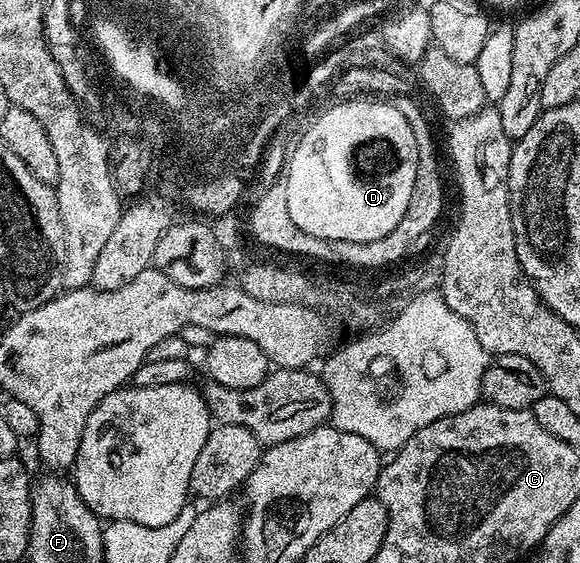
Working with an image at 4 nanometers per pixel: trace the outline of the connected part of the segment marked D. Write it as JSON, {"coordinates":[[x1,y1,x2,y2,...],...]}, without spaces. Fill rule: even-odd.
{"coordinates":[[344,100,342,106,334,112,328,112,325,120,320,120,317,128,309,131,309,136,299,136,296,141,297,149,289,160,289,173,283,176,283,183,287,186,287,214,291,214,291,222,303,230,303,234,311,234,320,240,342,240,343,242,373,242,390,234,399,220,407,211,407,202,411,202,411,186,415,184,415,170,417,169,417,147,415,134,411,134,411,126,407,118,397,109,396,103,388,100]]}

